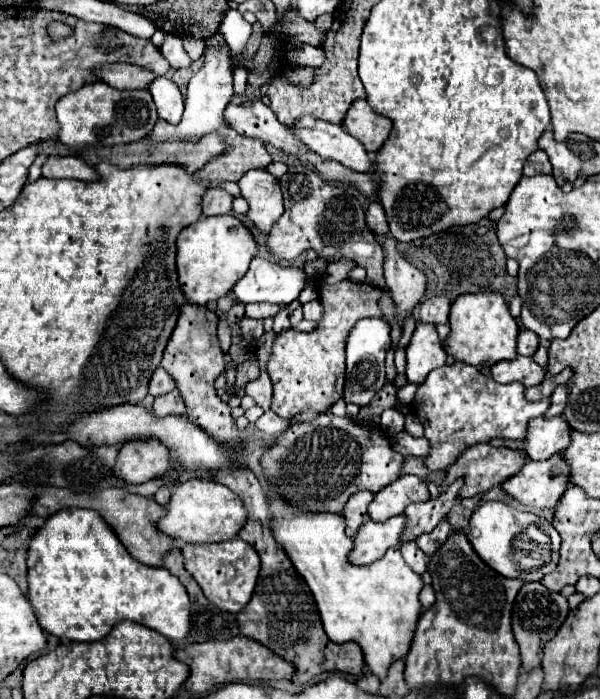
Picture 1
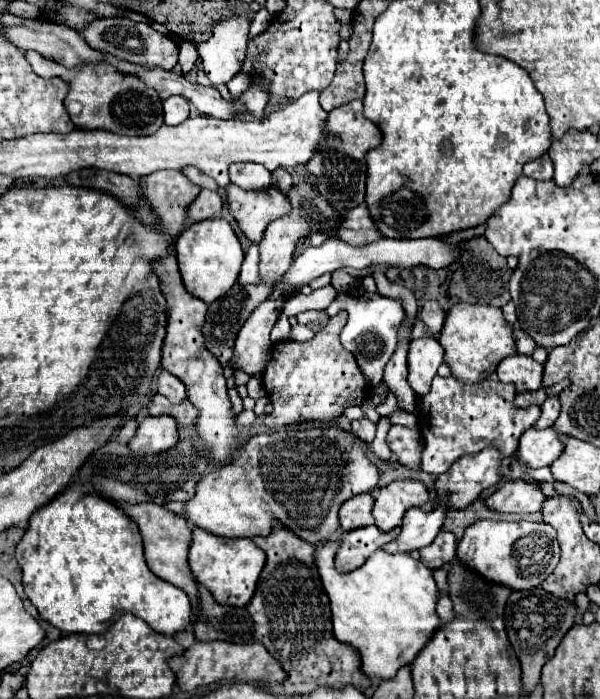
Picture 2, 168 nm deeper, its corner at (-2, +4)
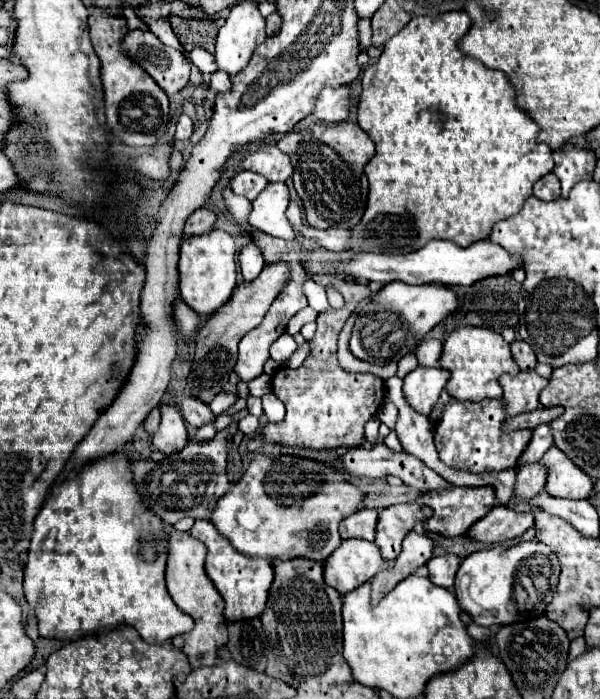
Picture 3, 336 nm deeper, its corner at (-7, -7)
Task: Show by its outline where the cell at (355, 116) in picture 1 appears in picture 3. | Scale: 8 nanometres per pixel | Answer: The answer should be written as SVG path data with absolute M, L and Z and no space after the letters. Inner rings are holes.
M342 121L336 125L312 123L308 127L296 127L292 133L278 139L278 149L288 153L294 165L294 189L302 201L302 209L306 221L312 227L328 229L328 227L354 227L366 209L366 195L368 195L368 181L364 175L364 165L374 157L374 143L370 137L350 121ZM318 143L324 143L334 149L336 157L332 163L308 163L316 159Z

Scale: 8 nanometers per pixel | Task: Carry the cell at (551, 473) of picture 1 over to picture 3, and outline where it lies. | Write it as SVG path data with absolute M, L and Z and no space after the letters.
M496 505L468 529L466 537L472 541L494 545L512 537L520 537L530 527L534 527L532 513L516 513L510 507Z

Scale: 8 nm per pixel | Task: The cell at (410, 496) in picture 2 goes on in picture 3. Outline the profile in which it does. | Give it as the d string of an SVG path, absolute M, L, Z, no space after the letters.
M404 503L404 505L392 505L388 509L382 509L378 517L376 539L374 539L378 543L382 557L386 561L396 559L406 533L412 531L418 521L426 521L430 515L432 509L418 503Z

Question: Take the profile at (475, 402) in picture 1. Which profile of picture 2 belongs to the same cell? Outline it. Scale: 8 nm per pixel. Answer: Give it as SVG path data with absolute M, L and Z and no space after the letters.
M435 376L431 390L425 396L419 396L415 412L419 432L425 442L421 470L439 476L447 472L457 458L463 454L475 454L487 444L495 444L503 456L511 456L517 450L521 434L533 426L541 414L539 406L517 408L515 394L513 384L503 384L491 378L465 384L455 376Z

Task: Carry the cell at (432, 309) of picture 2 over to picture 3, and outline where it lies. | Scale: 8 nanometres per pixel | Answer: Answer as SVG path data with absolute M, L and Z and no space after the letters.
M424 339L418 349L416 349L416 357L418 357L418 365L422 367L436 367L438 359L442 353L442 343L436 339Z

